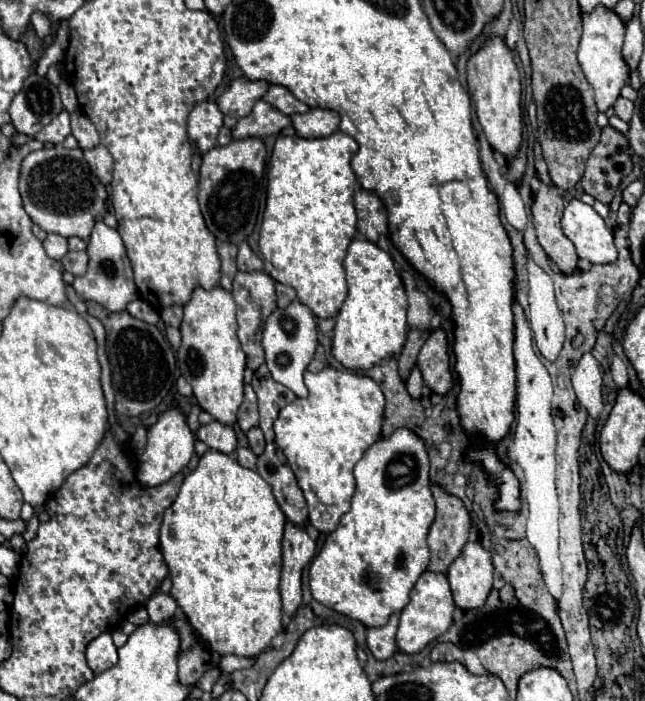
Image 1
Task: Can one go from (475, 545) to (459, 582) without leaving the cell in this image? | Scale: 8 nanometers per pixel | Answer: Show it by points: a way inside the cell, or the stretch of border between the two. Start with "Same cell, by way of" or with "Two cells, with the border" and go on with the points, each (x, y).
Same cell, by way of (483, 570)

